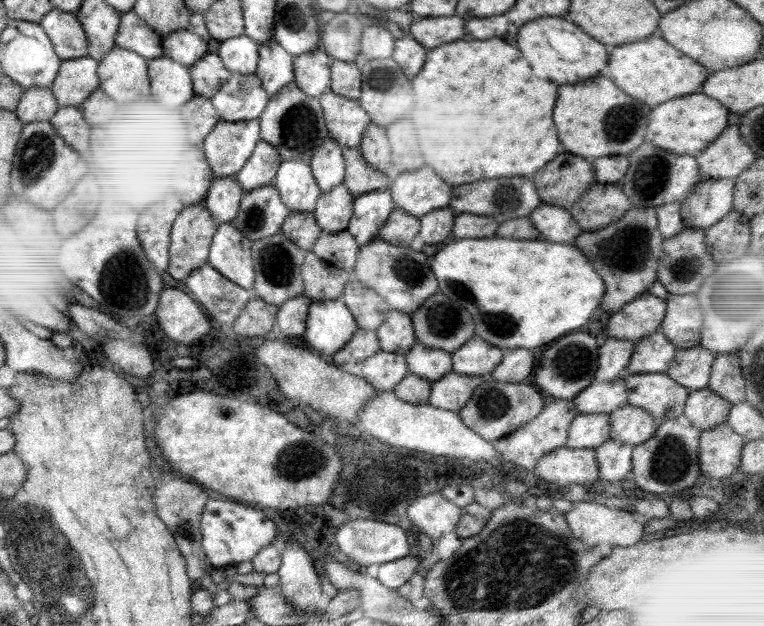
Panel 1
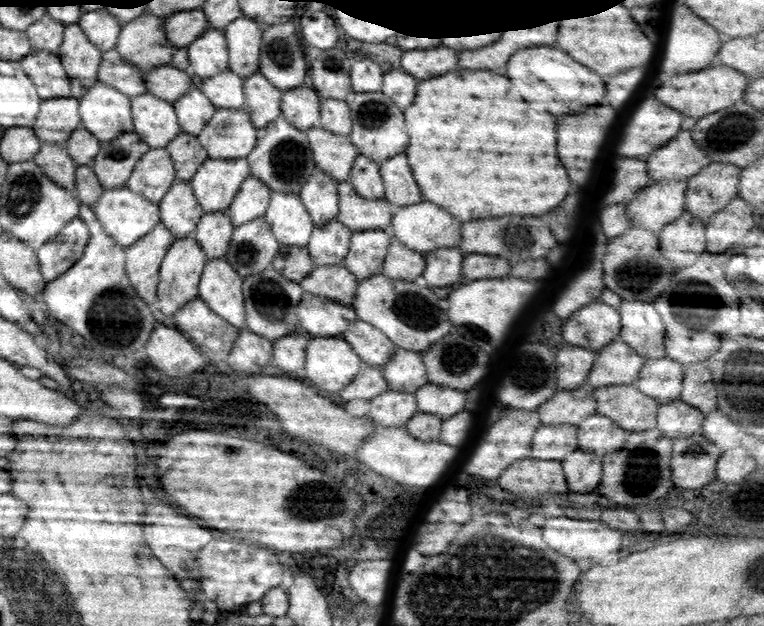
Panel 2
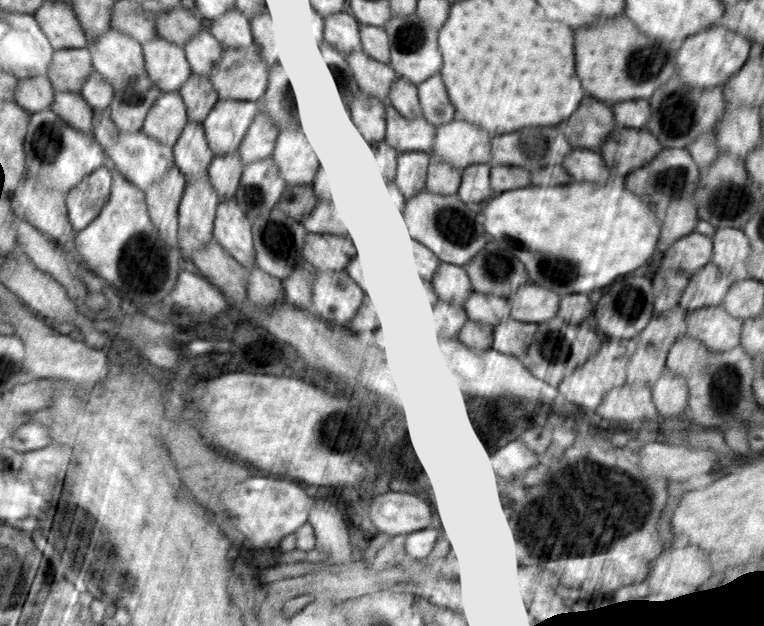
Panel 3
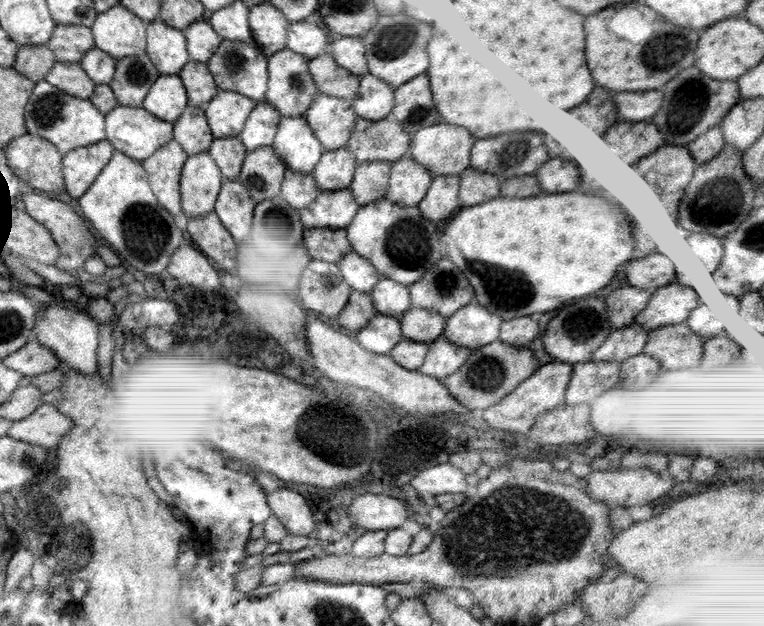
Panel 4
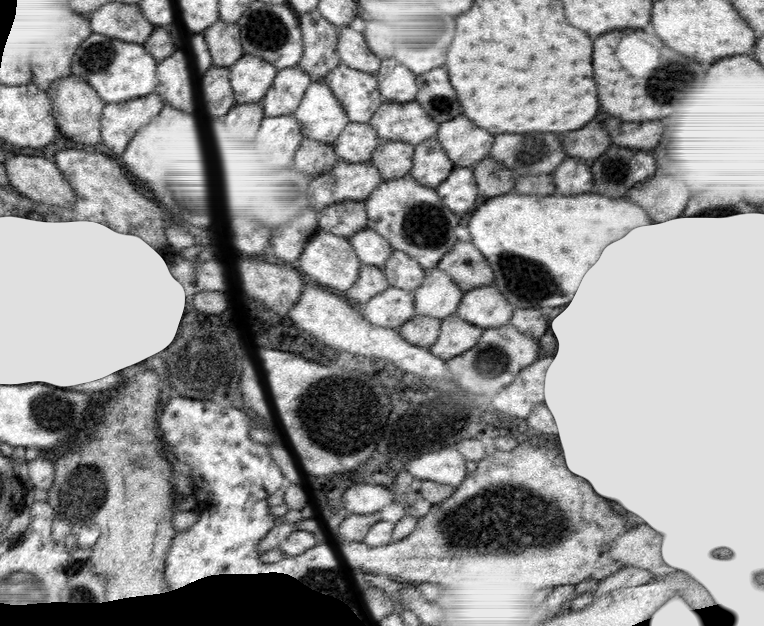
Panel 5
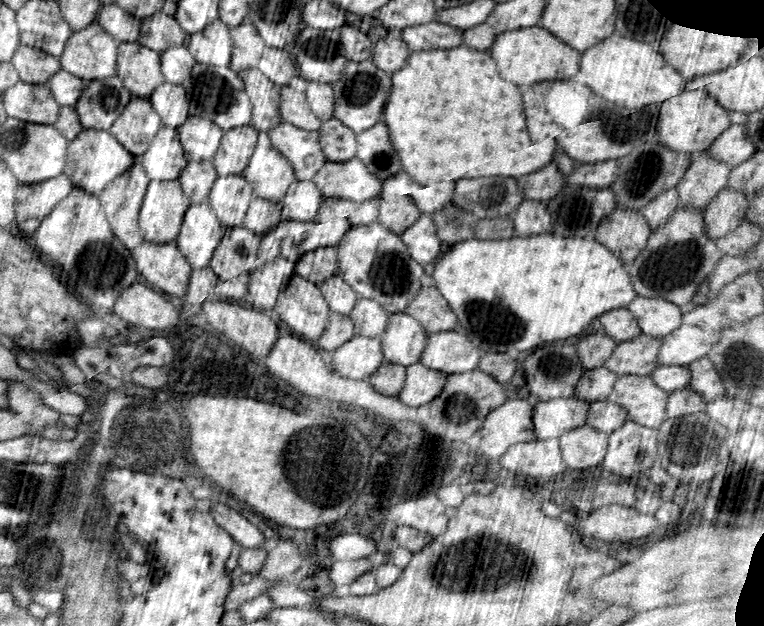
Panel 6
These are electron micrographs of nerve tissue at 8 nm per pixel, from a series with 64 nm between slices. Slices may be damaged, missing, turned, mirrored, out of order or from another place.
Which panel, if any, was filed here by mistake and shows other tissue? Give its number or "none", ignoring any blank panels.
none

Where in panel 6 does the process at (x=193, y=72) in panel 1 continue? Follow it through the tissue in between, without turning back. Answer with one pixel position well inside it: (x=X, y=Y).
(x=175, y=62)

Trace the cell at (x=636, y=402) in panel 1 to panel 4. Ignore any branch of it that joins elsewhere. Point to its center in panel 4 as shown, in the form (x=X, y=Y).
(x=674, y=346)

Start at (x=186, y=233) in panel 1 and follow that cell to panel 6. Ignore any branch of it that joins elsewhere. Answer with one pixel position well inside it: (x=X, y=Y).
(x=160, y=216)

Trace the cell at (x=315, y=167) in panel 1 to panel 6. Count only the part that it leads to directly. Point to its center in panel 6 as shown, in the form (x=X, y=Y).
(x=301, y=149)

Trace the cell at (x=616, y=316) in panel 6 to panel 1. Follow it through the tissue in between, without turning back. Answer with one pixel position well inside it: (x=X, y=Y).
(x=643, y=317)

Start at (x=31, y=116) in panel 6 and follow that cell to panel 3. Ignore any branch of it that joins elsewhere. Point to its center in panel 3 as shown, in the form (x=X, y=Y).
(x=71, y=108)

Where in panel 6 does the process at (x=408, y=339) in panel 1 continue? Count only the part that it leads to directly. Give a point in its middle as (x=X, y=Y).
(x=369, y=319)

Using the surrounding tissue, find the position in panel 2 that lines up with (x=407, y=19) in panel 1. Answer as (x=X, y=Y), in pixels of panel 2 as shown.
(x=395, y=54)

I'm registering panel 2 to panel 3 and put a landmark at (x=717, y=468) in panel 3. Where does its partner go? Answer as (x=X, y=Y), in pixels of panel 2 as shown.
(x=629, y=544)

